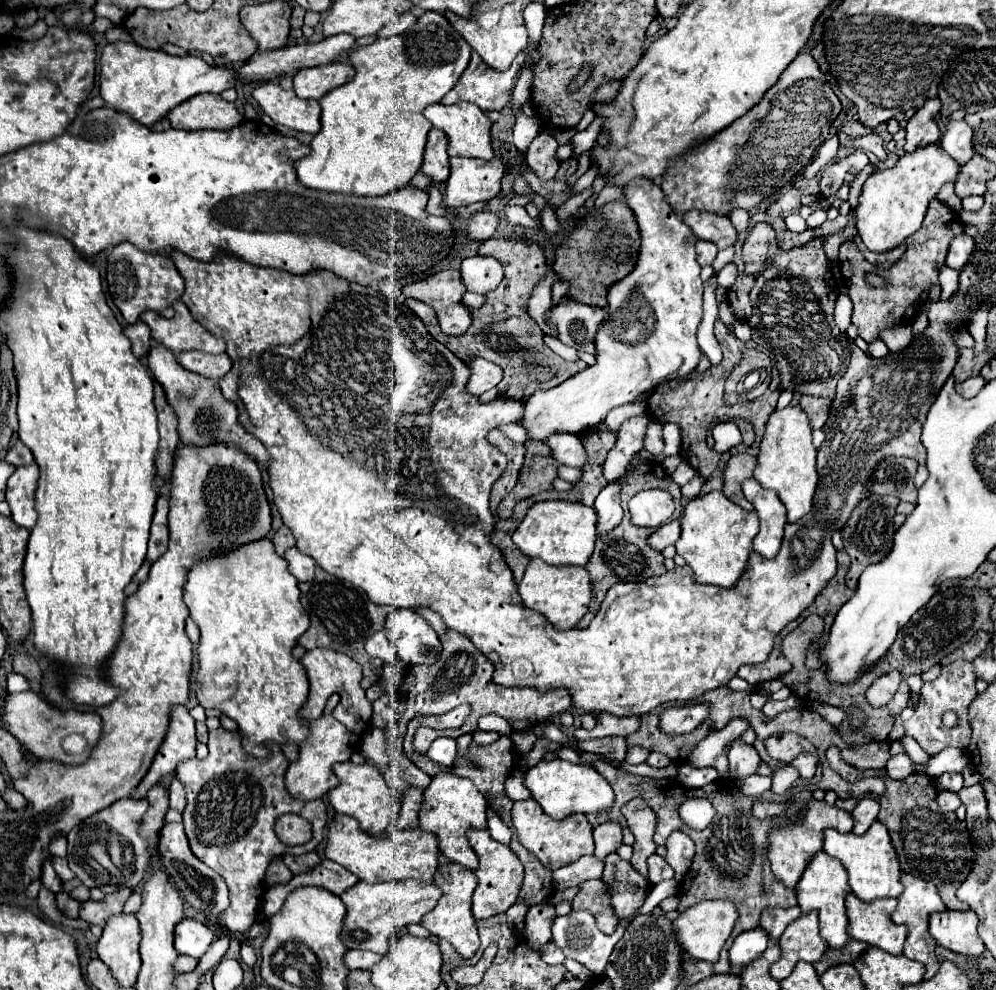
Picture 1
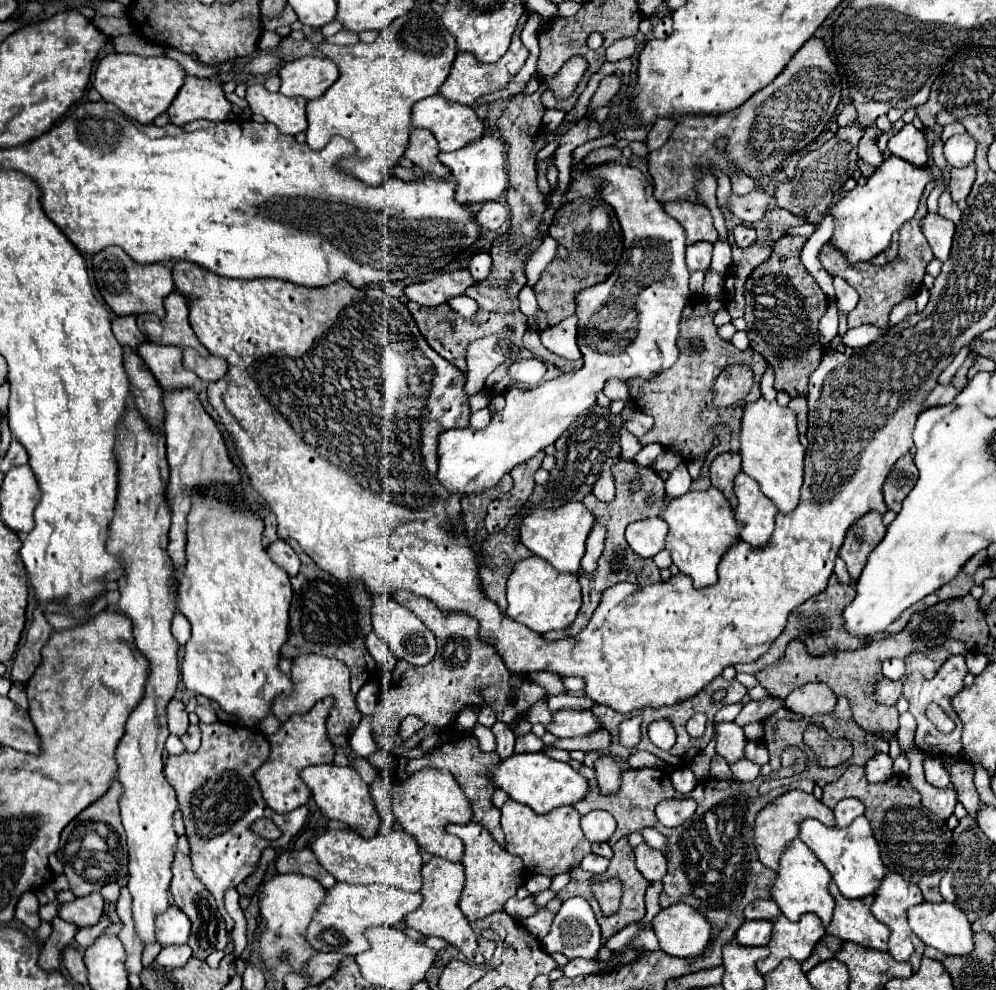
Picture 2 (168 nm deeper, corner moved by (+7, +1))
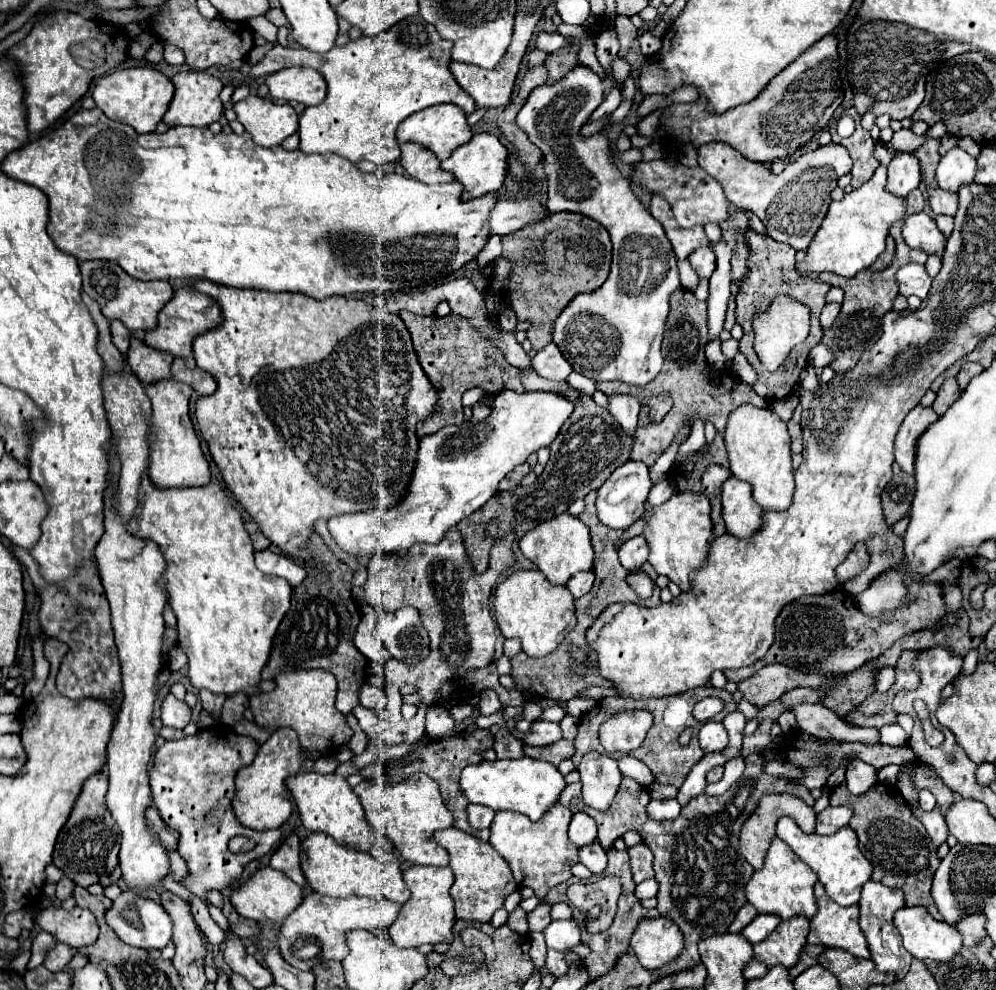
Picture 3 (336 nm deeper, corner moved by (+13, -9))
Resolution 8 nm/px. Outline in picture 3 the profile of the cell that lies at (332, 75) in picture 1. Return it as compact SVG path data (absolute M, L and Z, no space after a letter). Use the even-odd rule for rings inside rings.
M309 67L281 69L267 77L269 95L277 101L297 101L303 105L319 105L327 95L325 79Z

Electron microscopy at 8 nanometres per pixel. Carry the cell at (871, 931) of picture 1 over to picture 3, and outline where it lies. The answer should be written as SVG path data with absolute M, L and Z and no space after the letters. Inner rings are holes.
M815 883L813 891L817 899L817 913L811 919L811 931L807 935L807 941L823 947L839 947L853 953L855 957L869 959L869 947L857 923L859 907L837 905L827 897L821 883Z

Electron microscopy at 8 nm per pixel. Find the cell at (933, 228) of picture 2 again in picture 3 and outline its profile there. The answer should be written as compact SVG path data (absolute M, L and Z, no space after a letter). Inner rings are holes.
M921 211L921 213L913 213L905 219L903 223L903 237L907 241L909 247L913 249L921 249L927 255L931 253L943 253L943 245L945 245L945 237L943 233L937 229L935 219Z

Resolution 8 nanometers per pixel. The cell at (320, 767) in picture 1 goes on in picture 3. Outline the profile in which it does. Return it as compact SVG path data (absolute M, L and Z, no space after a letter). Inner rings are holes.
M277 729L257 751L251 765L241 767L235 775L235 797L233 797L233 813L237 821L255 831L267 831L281 827L291 815L291 799L285 787L285 779L299 773L303 767L301 745L297 733L293 729Z

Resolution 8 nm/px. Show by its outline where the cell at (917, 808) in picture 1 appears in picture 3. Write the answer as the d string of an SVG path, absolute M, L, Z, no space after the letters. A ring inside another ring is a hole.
M839 783L831 791L829 799L831 805L849 805L853 809L849 825L859 837L861 853L873 865L871 879L887 887L899 887L905 893L907 905L925 905L935 919L941 919L941 913L931 899L931 881L939 867L937 847L929 843L923 823L913 817L899 789L893 785L877 783L863 795L849 795L845 783Z

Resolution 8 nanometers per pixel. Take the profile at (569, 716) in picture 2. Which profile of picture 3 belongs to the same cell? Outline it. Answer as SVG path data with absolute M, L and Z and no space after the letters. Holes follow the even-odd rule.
M535 721L531 723L529 731L523 735L523 743L525 745L533 745L533 747L545 747L549 743L555 743L561 739L561 727L559 723L551 723L551 721Z

